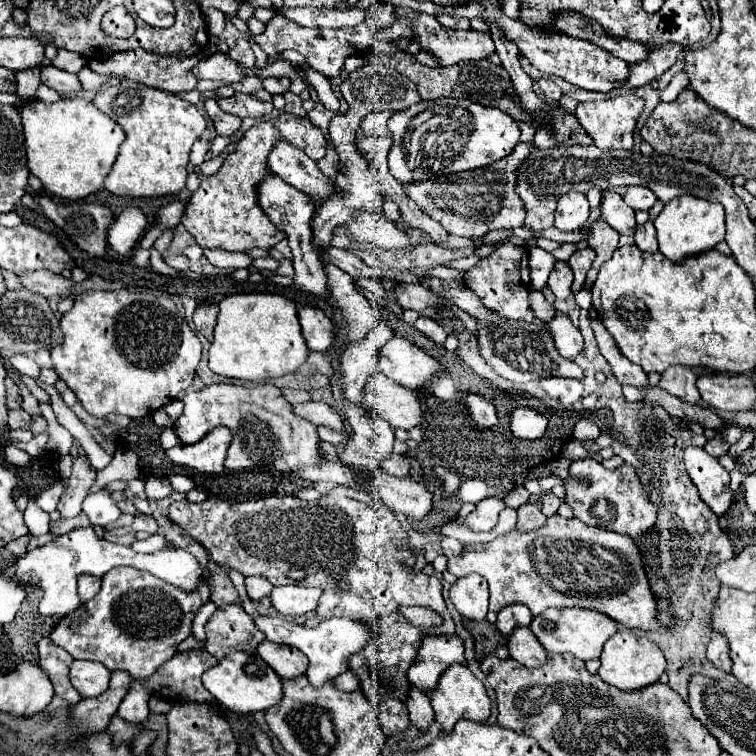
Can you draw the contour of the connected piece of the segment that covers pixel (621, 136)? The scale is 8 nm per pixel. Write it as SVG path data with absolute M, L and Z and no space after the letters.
M623 94L609 100L599 100L599 102L581 102L575 110L575 116L579 124L585 128L585 132L593 138L593 142L603 150L611 150L611 148L632 150L633 133L643 106L645 106L643 98L635 94Z

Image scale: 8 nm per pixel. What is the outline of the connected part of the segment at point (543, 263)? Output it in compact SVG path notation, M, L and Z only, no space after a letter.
M535 246L529 250L529 266L531 266L531 288L541 290L543 286L547 286L547 278L555 266L555 258L553 254Z

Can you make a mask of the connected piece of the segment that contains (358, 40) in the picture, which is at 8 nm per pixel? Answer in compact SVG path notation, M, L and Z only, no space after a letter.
M385 4L373 6L369 10L369 16L371 16L369 20L365 20L363 24L359 24L355 28L333 30L333 28L303 28L303 26L297 26L295 22L289 22L287 18L281 18L281 14L277 14L275 18L271 18L267 22L267 28L265 28L263 34L255 36L255 42L261 46L261 50L267 56L277 56L283 50L297 50L307 58L311 68L315 68L317 72L321 72L327 78L333 78L333 76L339 76L339 68L343 66L343 60L347 56L365 56L365 54L369 54L371 48L375 48L375 32L379 28L387 28L395 22L391 8L385 6Z

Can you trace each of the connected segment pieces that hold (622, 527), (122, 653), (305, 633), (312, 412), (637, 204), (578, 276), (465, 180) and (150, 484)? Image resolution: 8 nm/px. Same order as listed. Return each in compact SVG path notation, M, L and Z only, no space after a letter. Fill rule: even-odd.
M575 460L569 466L569 476L563 480L565 502L571 506L575 518L589 526L603 526L607 530L637 538L649 532L649 528L657 522L657 508L649 502L637 472L627 462L615 470L607 470L599 462L591 460ZM577 478L587 478L587 482L579 482Z
M113 568L103 576L101 590L95 598L85 602L75 612L63 616L55 630L51 632L51 640L67 650L75 660L95 660L107 666L111 672L123 670L129 672L131 678L147 678L151 676L165 660L169 660L177 652L177 644L183 642L187 636L191 636L191 622L197 614L197 610L209 600L209 588L207 584L201 586L195 592L183 592L175 588L173 584L137 570L137 568Z
M253 616L255 626L265 634L267 640L277 644L289 644L299 648L309 658L309 682L313 686L323 686L329 678L335 678L337 674L343 674L349 670L349 658L353 654L359 654L377 638L377 630L373 630L373 622L353 622L353 618L327 618L315 628L307 628L295 622L289 622L279 616Z
M307 402L307 404L295 404L293 406L297 416L307 418L315 426L329 426L338 432L344 430L343 416L329 406L327 402Z
M629 186L623 200L633 210L649 210L657 202L655 194L649 188L643 188L643 186Z
M585 248L585 250L575 250L575 252L571 254L571 258L567 260L569 268L571 268L573 274L575 274L573 292L577 292L577 290L581 288L581 284L585 282L585 274L589 272L593 258L595 258L595 252L593 252L591 248Z
M517 144L513 152L489 166L467 170L461 174L447 174L445 178L433 178L429 182L413 182L403 186L403 192L417 202L417 206L439 222L449 234L475 238L495 228L523 226L525 208L515 192L515 172L519 164L529 156L533 144Z
M155 476L155 478L149 478L145 482L145 494L147 494L149 500L161 500L161 498L169 496L171 492L173 492L173 488L171 488L171 484L169 484L167 478Z

